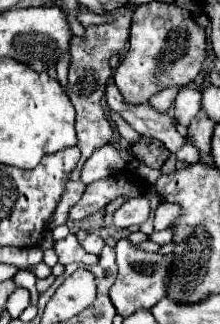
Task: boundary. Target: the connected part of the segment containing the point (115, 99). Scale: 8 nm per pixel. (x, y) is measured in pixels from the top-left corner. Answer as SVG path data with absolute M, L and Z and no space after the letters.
M114 82L106 86L106 100L108 100L108 106L114 112L118 112L140 136L150 136L160 140L168 152L174 154L186 144L186 138L178 134L168 114L158 114L156 110L152 110L150 104L140 104L140 106L128 104L118 92Z

